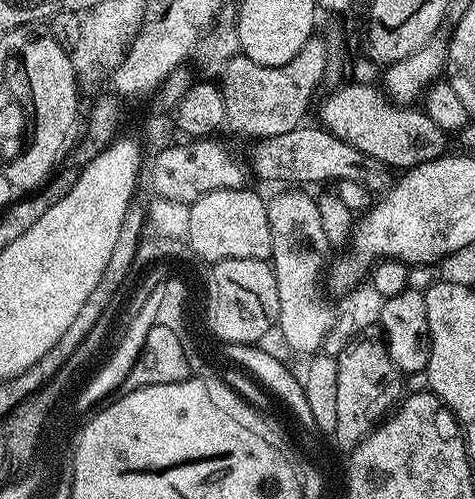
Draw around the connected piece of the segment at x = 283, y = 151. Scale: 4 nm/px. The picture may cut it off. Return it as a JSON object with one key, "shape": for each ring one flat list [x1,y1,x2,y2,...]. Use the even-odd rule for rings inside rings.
{"shape":[[302,123,284,135,262,137,253,153,253,163,259,176,265,181,298,181,298,186,309,187,312,181,350,181,359,183,370,194,381,195,390,188,391,170,389,166,355,151,343,139,331,135,324,127],[390,176,390,177,389,177]]}

